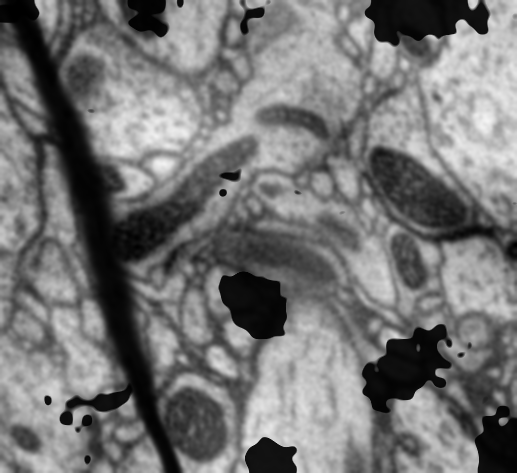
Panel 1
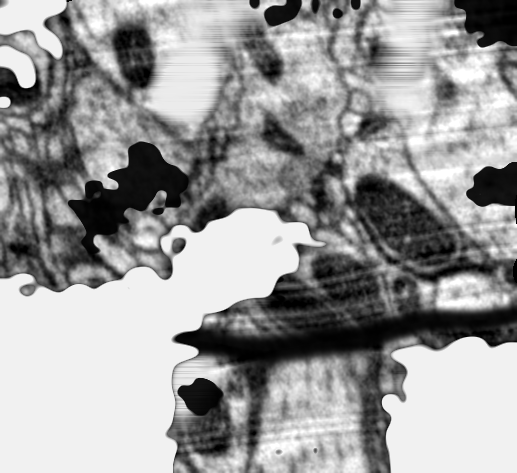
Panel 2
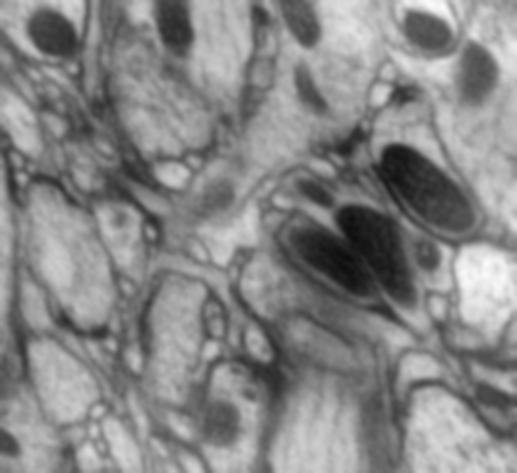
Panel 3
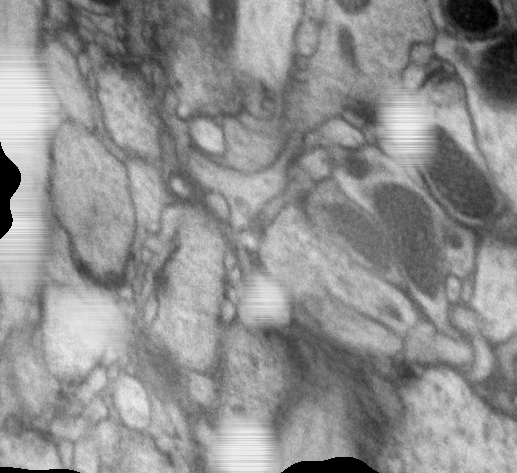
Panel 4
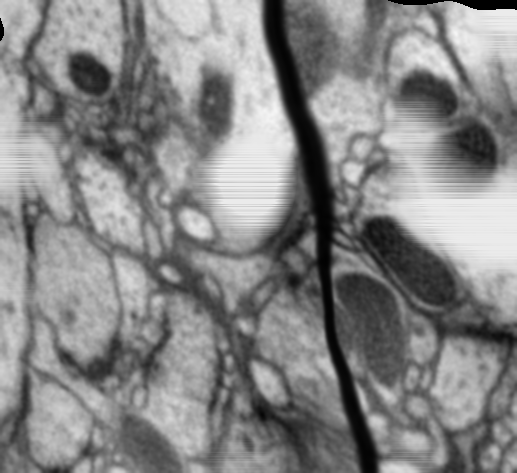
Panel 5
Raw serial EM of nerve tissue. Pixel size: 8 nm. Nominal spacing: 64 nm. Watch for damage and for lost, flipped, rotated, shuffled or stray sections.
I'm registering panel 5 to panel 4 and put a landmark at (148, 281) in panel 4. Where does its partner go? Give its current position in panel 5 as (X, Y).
(136, 368)

